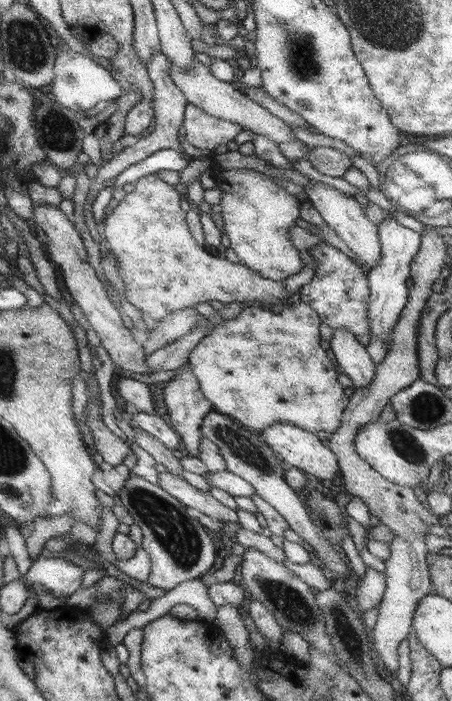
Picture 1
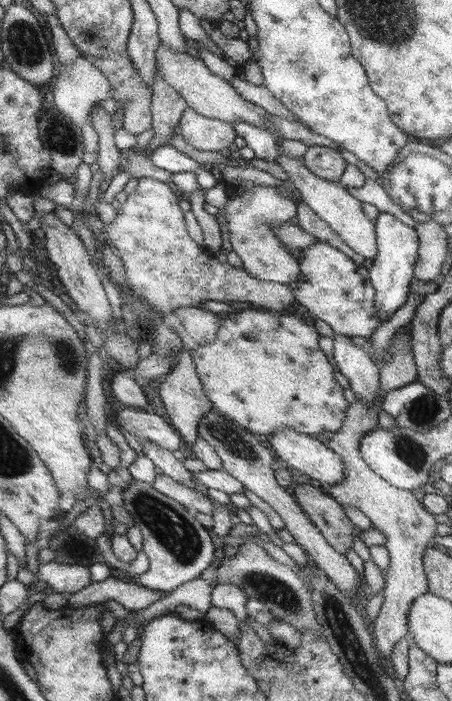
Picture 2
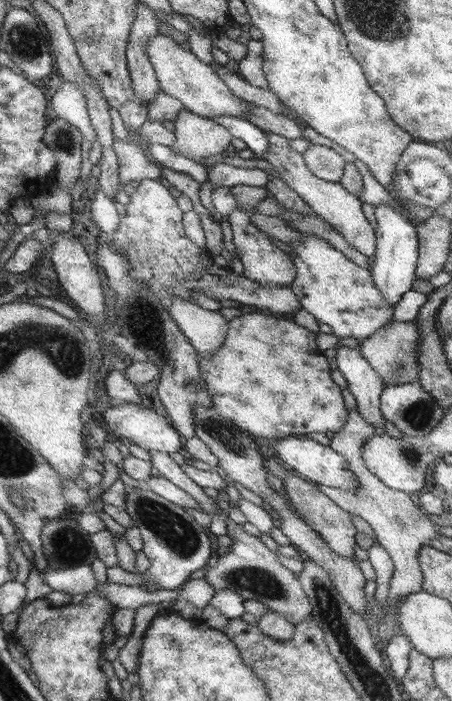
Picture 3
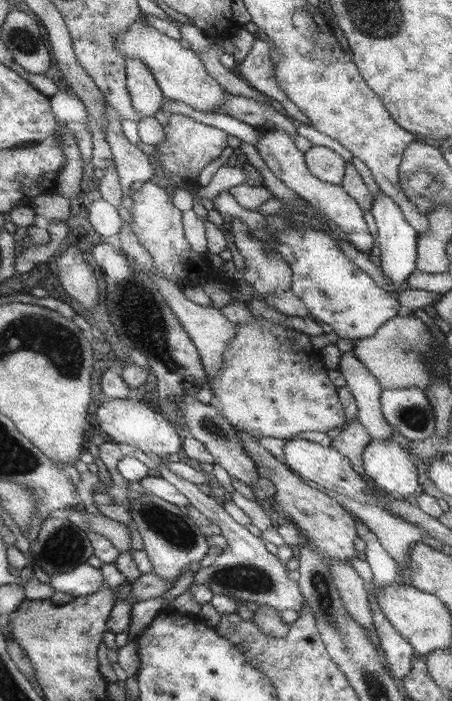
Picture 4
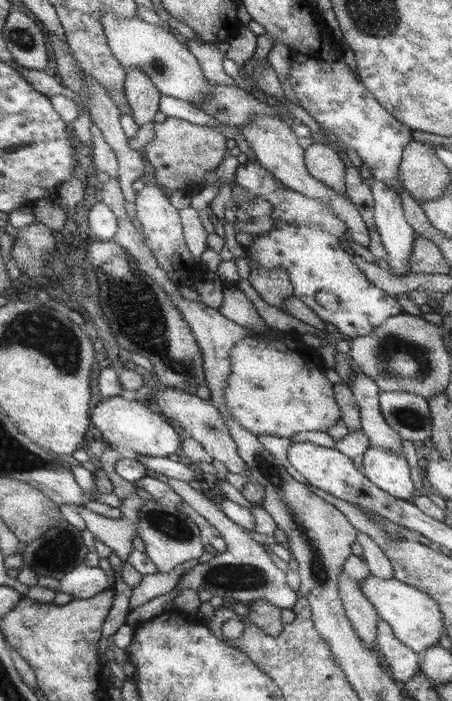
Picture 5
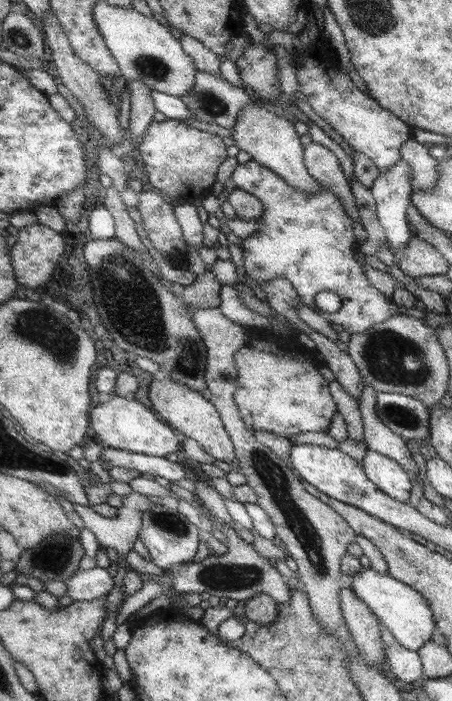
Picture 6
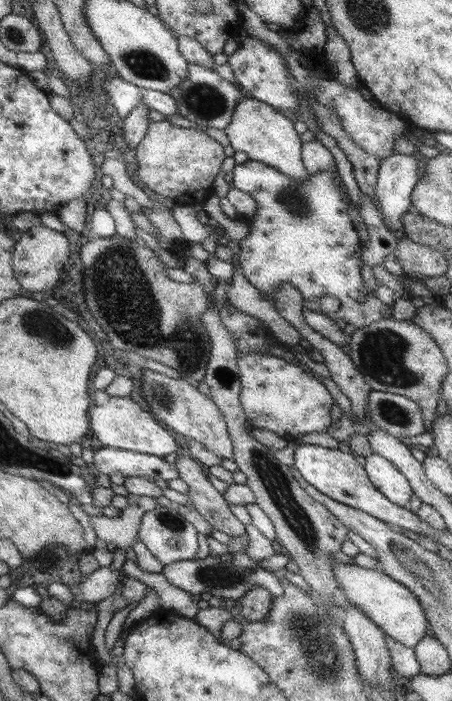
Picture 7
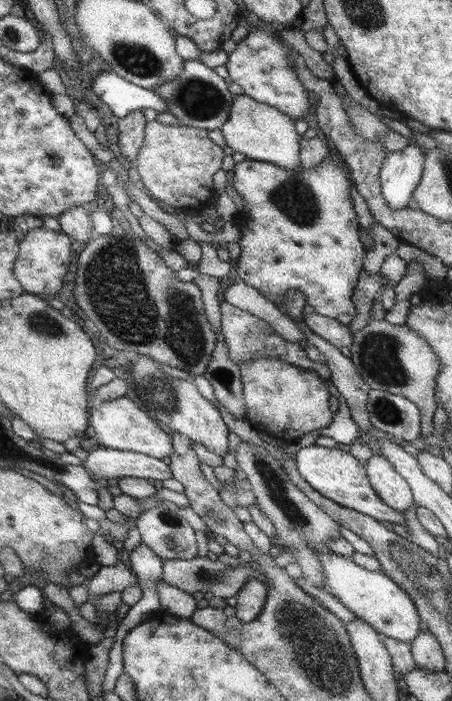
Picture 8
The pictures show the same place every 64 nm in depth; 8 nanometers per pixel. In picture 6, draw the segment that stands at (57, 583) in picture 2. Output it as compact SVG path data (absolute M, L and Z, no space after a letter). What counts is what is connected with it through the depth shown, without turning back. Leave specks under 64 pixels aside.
M97 566L86 571L77 570L65 582L67 590L65 594L71 601L93 601L106 597L118 582L117 579L109 576L104 568Z

